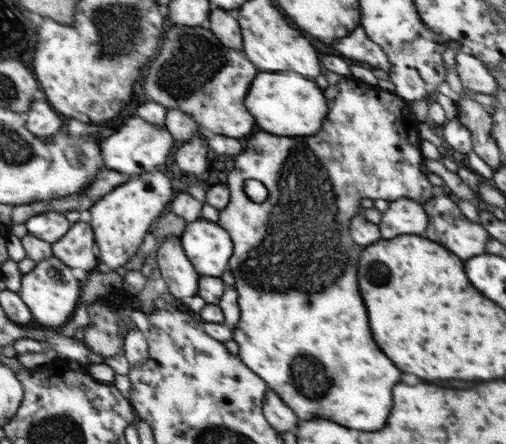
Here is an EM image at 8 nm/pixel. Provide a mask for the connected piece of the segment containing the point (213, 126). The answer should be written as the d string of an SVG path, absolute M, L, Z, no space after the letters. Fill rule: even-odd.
M174 26L165 34L161 54L145 72L143 90L147 98L168 110L185 111L210 135L215 132L239 138L253 134L256 130L256 125L253 126L255 120L245 112L241 102L245 98L245 90L256 76L255 72L258 72L256 68L239 56L237 50L225 48L211 30ZM221 72L227 72L229 78Z

